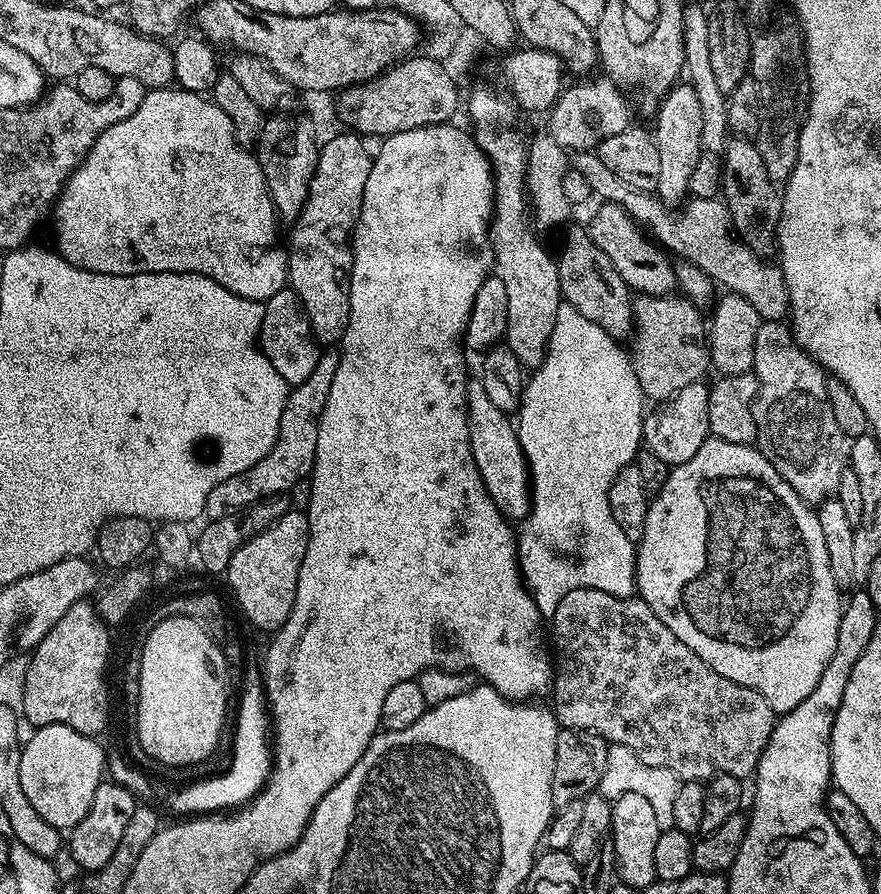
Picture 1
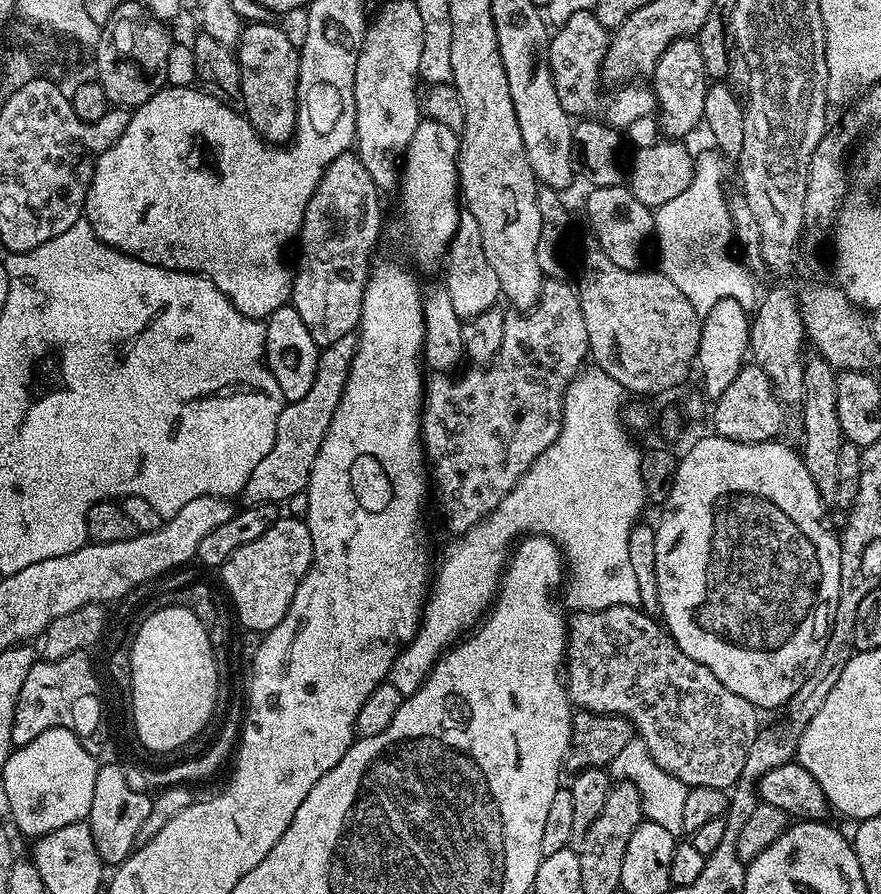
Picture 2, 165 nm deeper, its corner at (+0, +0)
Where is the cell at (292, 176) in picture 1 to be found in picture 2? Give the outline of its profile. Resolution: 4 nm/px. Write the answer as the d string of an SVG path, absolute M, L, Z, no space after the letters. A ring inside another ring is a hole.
M248 22L243 25L239 40L234 45L236 61L242 76L243 115L265 140L276 146L284 146L296 135L296 99L300 81L300 49L297 41L292 41L278 25L273 22Z

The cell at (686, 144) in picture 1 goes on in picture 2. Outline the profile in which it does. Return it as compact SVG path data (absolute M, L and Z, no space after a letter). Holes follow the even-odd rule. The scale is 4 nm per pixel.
M677 38L662 54L650 77L650 87L656 93L660 128L668 138L684 138L704 119L704 99L708 93L710 77L702 62L702 50L692 38Z

